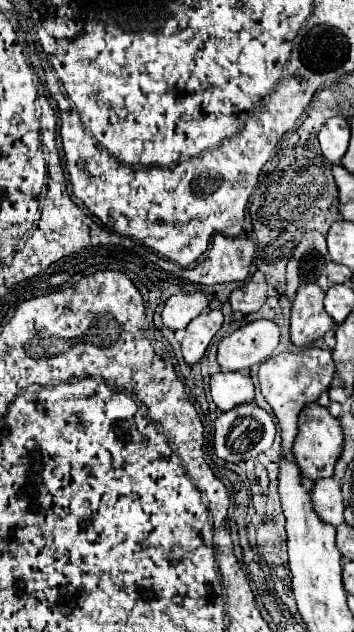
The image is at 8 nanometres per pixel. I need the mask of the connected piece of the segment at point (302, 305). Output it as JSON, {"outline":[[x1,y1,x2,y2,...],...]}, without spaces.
{"outline":[[316,282,298,286,292,302,290,338,296,346,310,346,332,330,334,320,324,310,324,290]]}

